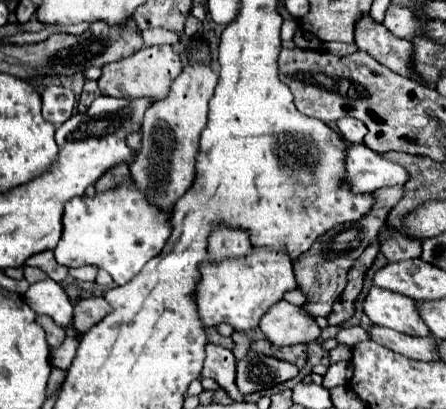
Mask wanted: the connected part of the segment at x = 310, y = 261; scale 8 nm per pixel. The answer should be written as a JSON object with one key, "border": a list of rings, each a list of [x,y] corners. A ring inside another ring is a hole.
{"border":[[[400,185],[384,187],[376,191],[376,205],[372,207],[370,215],[366,215],[356,223],[330,229],[312,245],[308,253],[304,253],[300,259],[294,261],[294,275],[296,275],[298,287],[310,301],[308,305],[304,305],[304,309],[308,309],[316,317],[328,317],[332,313],[332,303],[336,303],[336,299],[340,297],[340,291],[344,291],[346,287],[346,273],[350,271],[352,263],[362,255],[362,251],[376,239],[380,229],[386,227],[386,219],[392,207],[396,207],[396,203],[402,199],[402,195],[404,195],[404,189]]]}

